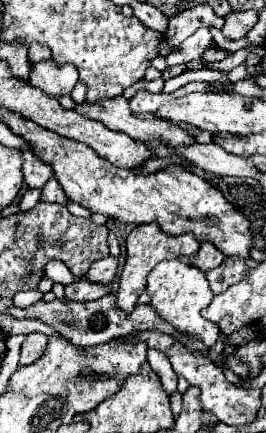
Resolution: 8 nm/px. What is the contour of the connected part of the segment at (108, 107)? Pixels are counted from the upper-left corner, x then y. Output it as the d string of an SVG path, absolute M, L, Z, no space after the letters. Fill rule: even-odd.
M122 96L112 98L112 100L102 100L96 104L82 102L82 104L76 104L74 110L90 120L102 122L110 130L124 132L134 140L146 142L146 138L162 138L164 142L172 146L196 142L186 130L174 126L172 122L156 120L154 114L148 114L148 112L146 114L130 112L130 106L126 98Z

